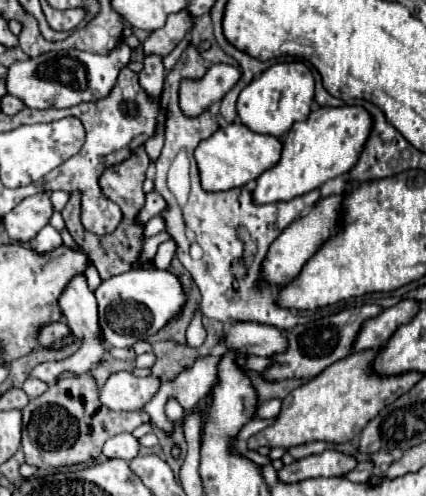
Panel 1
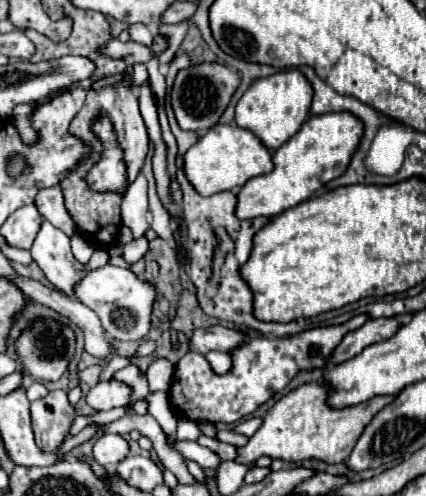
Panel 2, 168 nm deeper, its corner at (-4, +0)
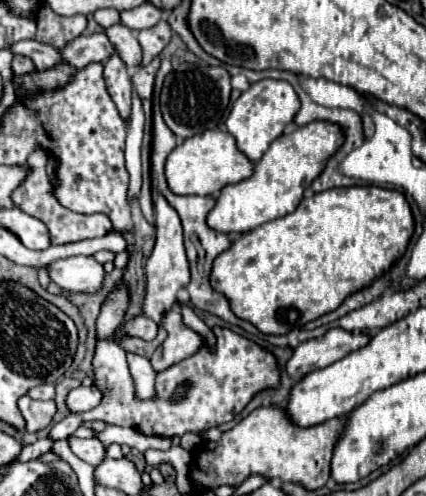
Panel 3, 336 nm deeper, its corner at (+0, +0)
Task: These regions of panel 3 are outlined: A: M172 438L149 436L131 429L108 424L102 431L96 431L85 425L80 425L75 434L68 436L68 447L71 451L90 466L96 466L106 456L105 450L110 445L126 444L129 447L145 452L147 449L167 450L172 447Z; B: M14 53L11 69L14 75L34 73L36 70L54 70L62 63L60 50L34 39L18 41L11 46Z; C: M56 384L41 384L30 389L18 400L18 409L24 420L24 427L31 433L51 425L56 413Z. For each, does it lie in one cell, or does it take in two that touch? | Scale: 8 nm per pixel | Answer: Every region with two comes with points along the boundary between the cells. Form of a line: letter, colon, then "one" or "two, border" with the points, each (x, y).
A: two, border (73, 435), (78, 437), (95, 437), (105, 449)
B: two, border (14, 54), (27, 56), (38, 69)
C: two, border (27, 394), (36, 399), (54, 400)

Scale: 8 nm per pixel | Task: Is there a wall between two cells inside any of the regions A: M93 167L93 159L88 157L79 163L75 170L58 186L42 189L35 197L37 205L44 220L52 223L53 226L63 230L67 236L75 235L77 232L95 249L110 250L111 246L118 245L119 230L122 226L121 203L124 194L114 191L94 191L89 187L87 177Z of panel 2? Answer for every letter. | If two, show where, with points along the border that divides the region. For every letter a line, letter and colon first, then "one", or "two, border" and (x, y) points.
A: two, border (59, 185), (64, 207), (77, 231)

